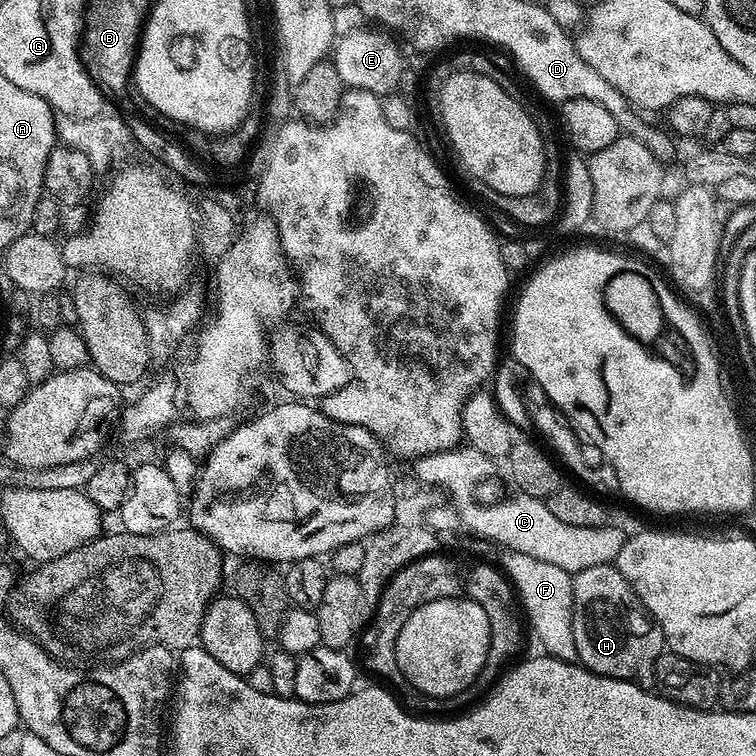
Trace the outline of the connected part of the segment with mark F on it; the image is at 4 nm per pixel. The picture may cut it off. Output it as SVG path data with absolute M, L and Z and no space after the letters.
M507 550L499 553L499 567L518 597L519 607L526 617L527 627L540 639L545 653L559 660L576 660L574 630L572 629L572 577L573 573L562 570L562 566L550 566L530 554L518 554Z

